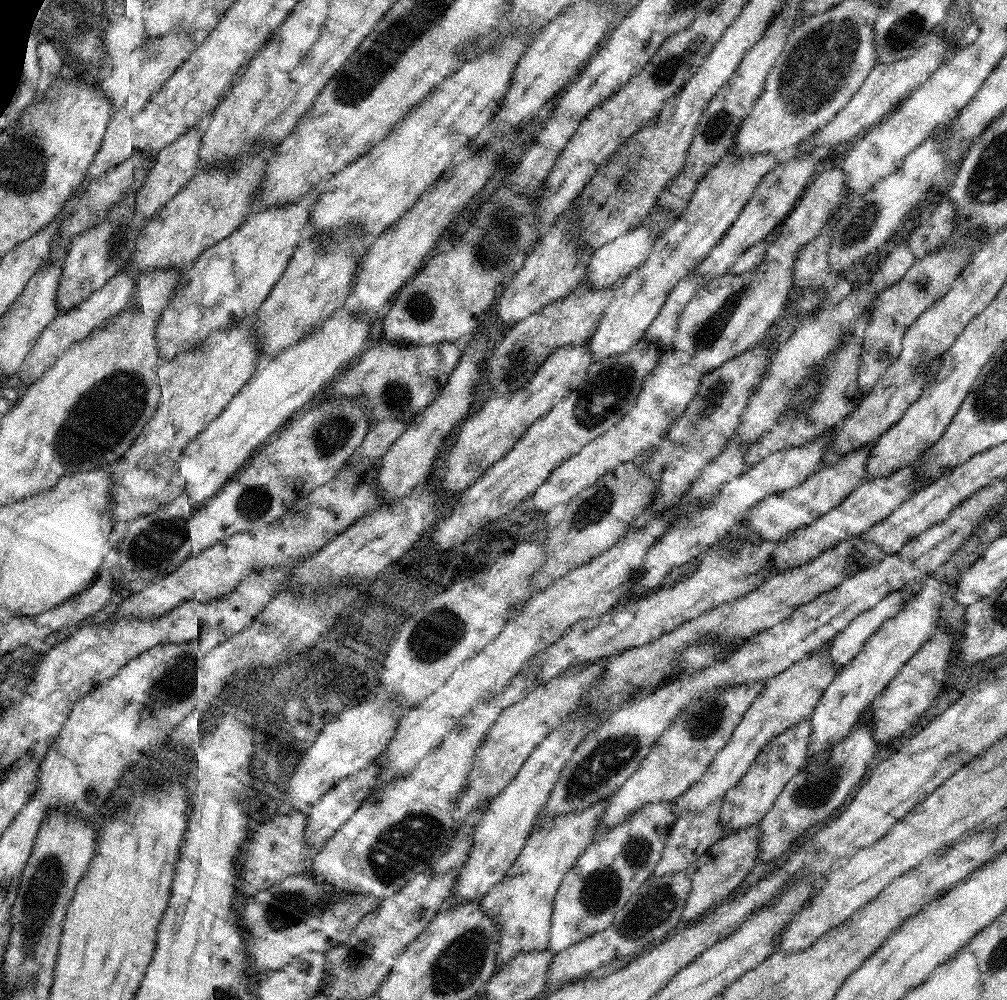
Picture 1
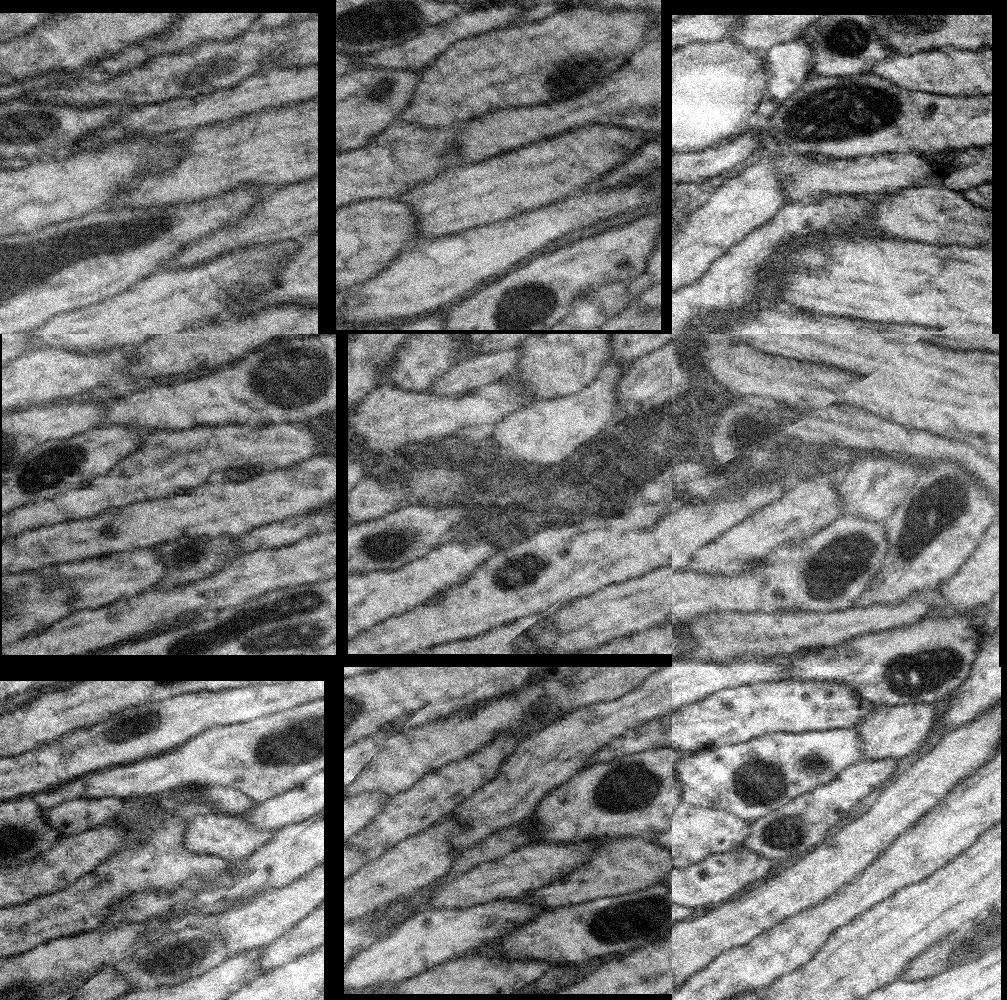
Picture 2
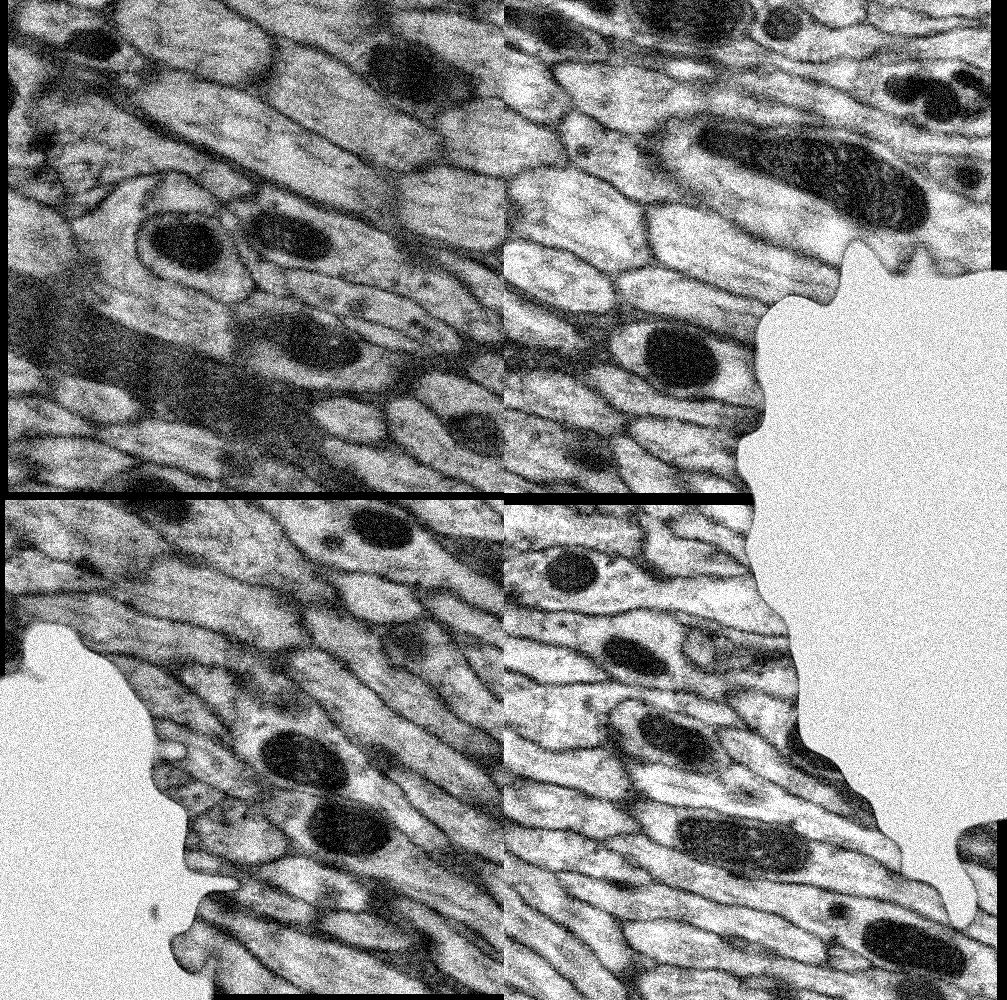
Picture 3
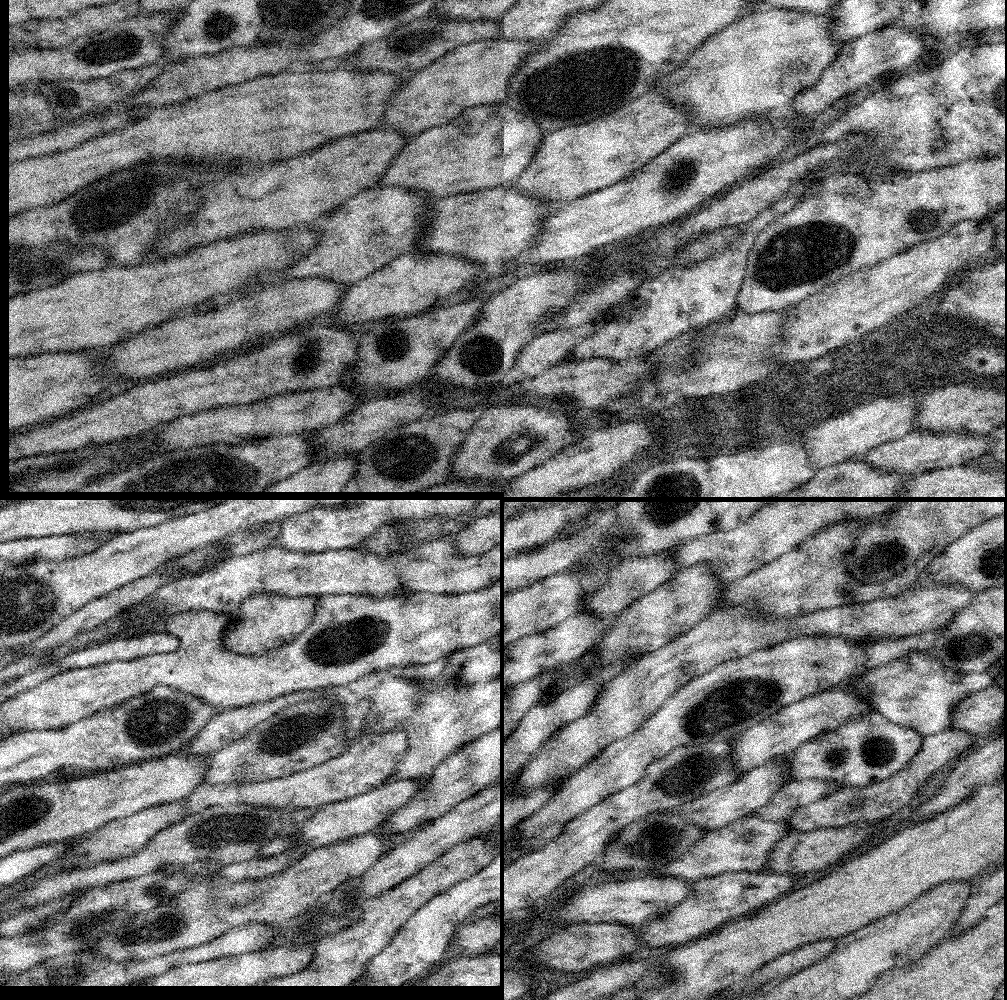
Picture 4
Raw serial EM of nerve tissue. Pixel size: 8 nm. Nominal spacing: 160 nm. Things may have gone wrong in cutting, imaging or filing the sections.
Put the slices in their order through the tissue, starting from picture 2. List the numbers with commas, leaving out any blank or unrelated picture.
2, 1, 4, 3

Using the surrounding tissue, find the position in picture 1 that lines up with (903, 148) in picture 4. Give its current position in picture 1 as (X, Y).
(25, 750)

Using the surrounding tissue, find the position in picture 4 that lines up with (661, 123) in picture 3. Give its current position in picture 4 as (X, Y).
(337, 121)

